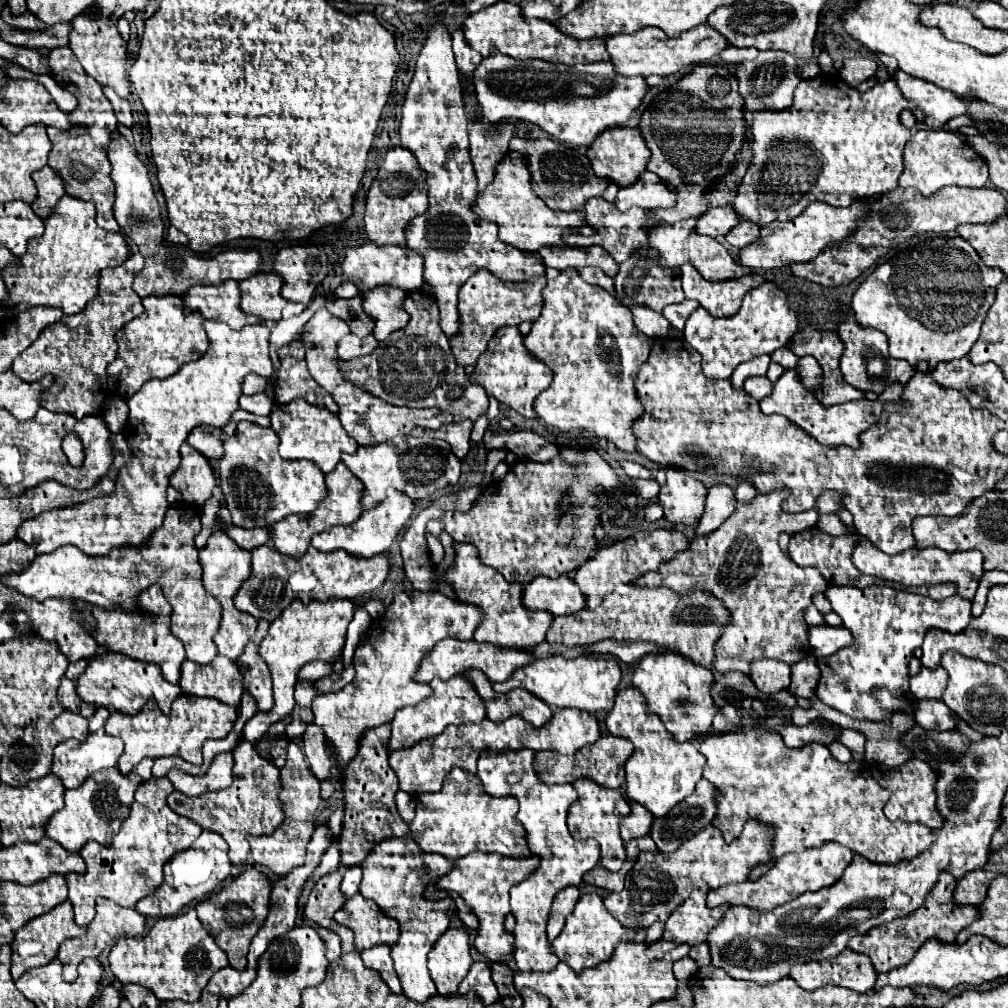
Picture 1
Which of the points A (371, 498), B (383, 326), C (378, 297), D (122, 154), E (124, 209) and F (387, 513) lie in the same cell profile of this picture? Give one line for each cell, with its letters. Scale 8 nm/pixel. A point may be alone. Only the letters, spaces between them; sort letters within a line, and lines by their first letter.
A
B C
D E
F

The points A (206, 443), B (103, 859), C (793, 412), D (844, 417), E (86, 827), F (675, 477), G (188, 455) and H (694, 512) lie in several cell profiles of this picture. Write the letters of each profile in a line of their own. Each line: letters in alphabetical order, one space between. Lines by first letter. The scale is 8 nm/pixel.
A
B
C D
E
F H
G

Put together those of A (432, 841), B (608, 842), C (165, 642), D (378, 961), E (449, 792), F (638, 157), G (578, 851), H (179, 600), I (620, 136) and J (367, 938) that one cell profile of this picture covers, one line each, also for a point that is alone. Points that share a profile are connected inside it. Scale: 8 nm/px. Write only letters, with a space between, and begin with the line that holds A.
A E
B
C
D
F I
G
H
J

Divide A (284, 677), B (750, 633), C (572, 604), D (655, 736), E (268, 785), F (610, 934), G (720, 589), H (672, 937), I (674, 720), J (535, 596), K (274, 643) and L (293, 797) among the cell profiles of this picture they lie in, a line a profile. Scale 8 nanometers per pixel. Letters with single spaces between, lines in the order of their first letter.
A K
B G
C J
D
E
F
H
I
L

